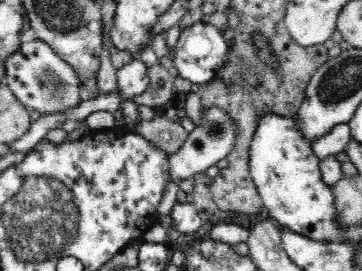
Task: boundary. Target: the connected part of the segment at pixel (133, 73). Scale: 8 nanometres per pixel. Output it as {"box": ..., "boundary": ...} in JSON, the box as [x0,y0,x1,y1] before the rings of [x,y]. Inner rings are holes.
{"box":[116,58,148,102],"boundary":[[[132,58],[116,71],[116,78],[121,102],[134,102],[148,88],[148,67],[140,58]]]}

